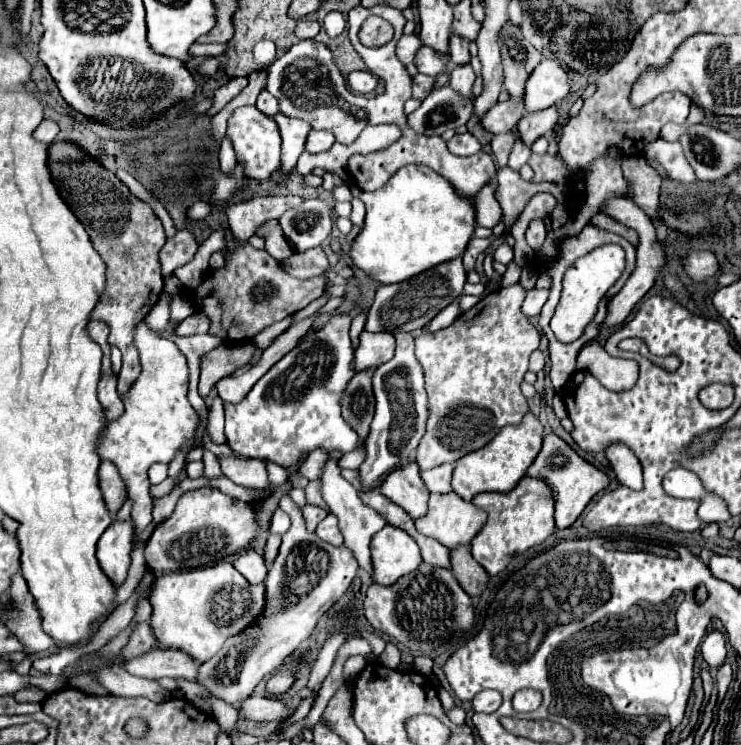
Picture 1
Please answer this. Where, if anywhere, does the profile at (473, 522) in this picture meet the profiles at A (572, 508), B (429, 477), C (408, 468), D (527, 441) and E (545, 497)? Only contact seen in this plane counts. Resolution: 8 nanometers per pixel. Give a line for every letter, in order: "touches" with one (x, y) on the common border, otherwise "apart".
A: apart
B: touches (441, 493)
C: touches (428, 508)
D: touches (461, 497)
E: touches (485, 520)

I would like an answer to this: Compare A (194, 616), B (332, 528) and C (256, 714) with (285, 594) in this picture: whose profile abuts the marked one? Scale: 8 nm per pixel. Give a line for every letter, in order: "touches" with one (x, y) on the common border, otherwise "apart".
A: touches (245, 628)
B: touches (326, 542)
C: touches (245, 698)

